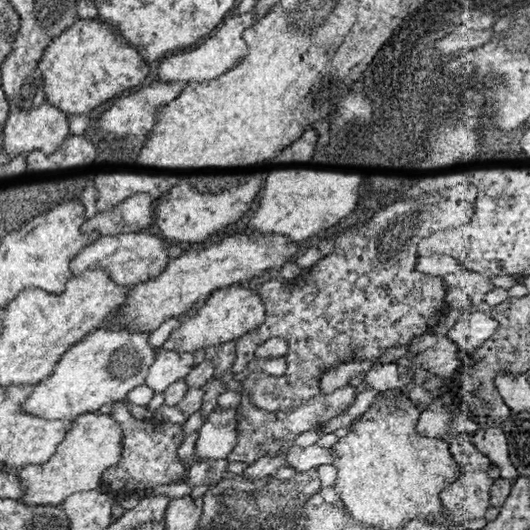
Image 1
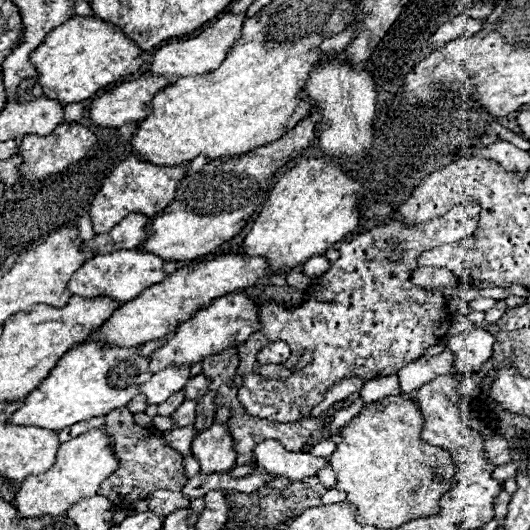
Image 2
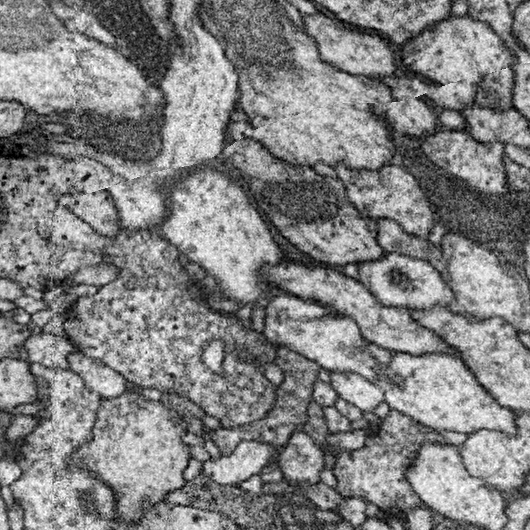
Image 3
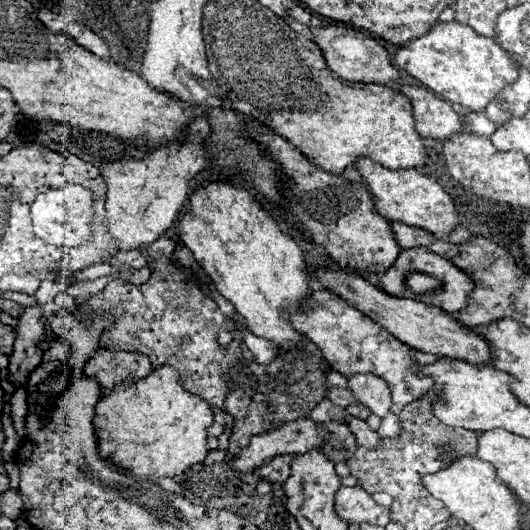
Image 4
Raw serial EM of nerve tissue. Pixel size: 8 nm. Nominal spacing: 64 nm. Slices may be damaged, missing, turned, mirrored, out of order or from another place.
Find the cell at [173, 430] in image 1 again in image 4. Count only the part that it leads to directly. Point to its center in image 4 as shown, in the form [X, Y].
[395, 467]

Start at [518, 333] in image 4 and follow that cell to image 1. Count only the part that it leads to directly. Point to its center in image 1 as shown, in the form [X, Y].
[37, 329]

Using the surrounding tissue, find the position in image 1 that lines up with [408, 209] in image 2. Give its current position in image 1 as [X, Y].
[407, 192]

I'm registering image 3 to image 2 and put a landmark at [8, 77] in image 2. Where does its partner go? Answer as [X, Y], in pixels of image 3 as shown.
[509, 80]

